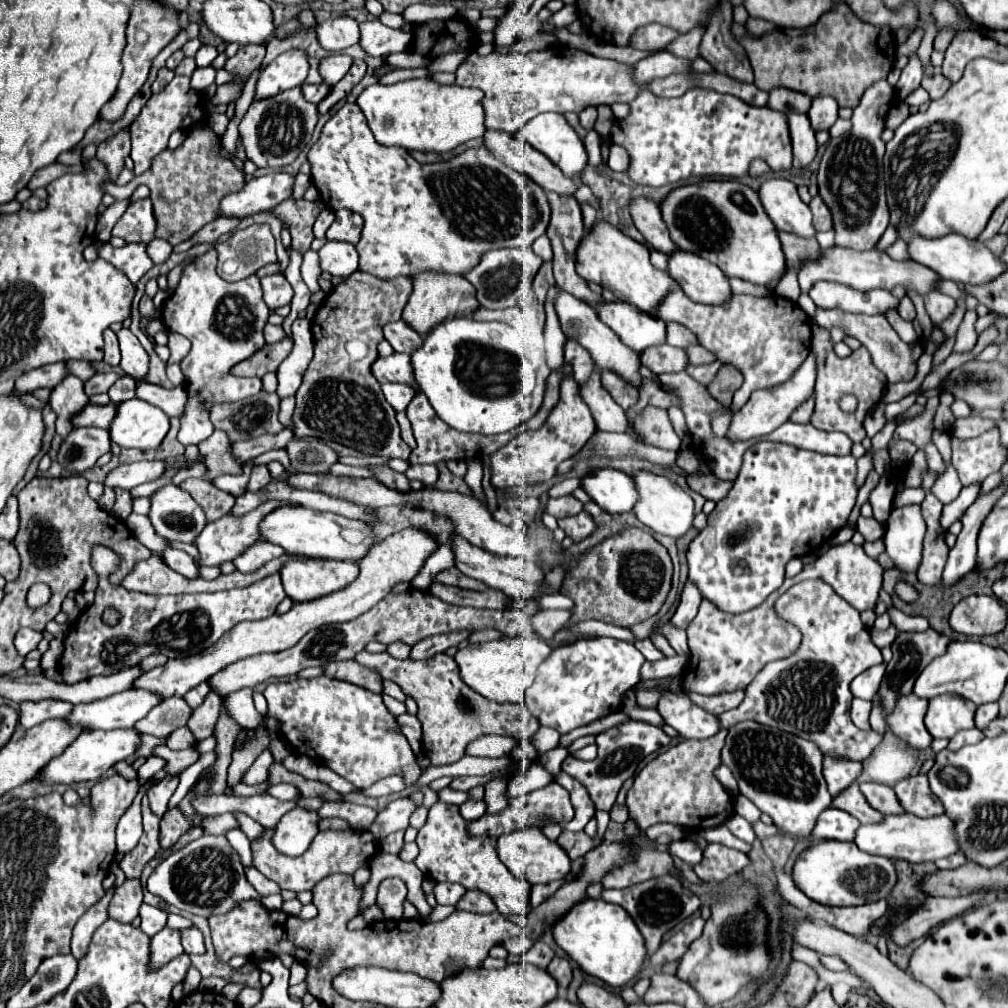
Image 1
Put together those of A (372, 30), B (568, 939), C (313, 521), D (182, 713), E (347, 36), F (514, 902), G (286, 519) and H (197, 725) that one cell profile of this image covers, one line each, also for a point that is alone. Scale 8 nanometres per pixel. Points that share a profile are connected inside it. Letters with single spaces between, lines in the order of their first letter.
A
B
C G
D
E
F
H

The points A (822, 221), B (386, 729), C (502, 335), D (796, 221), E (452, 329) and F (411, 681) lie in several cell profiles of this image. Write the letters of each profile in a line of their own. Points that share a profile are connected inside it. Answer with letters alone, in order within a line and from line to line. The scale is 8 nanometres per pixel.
A
B
C E
D
F

